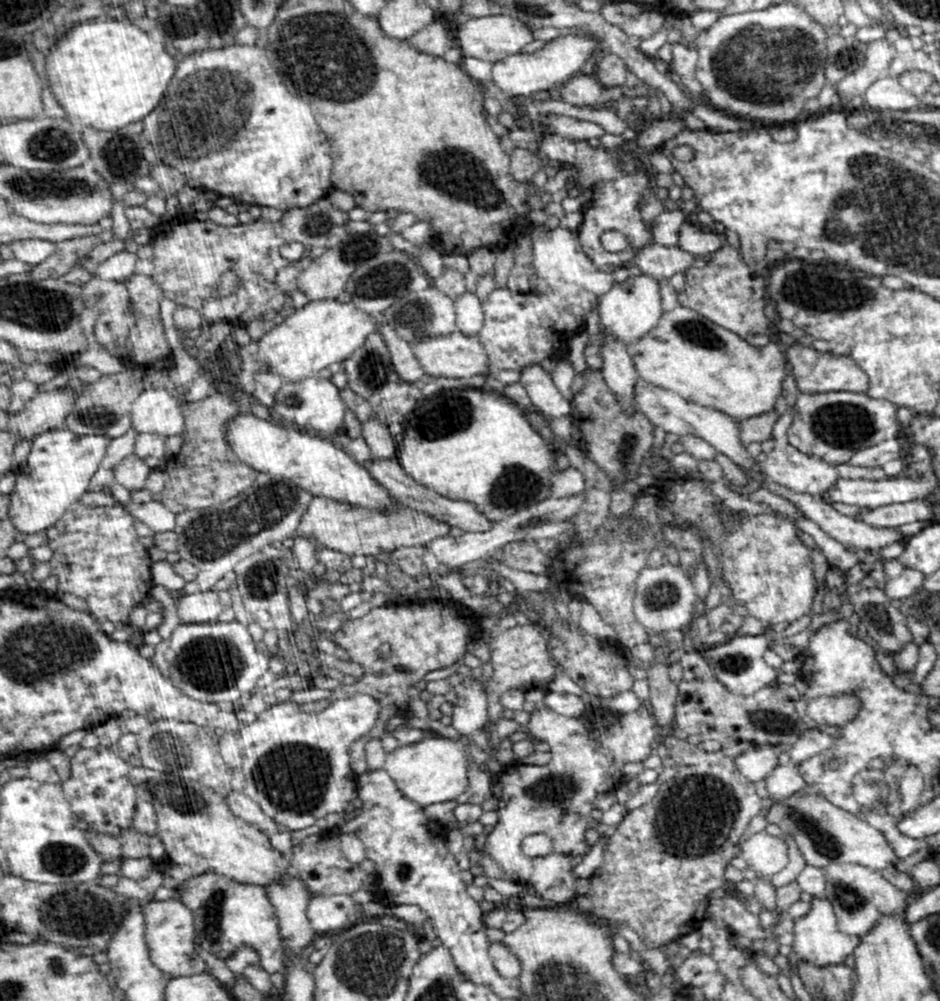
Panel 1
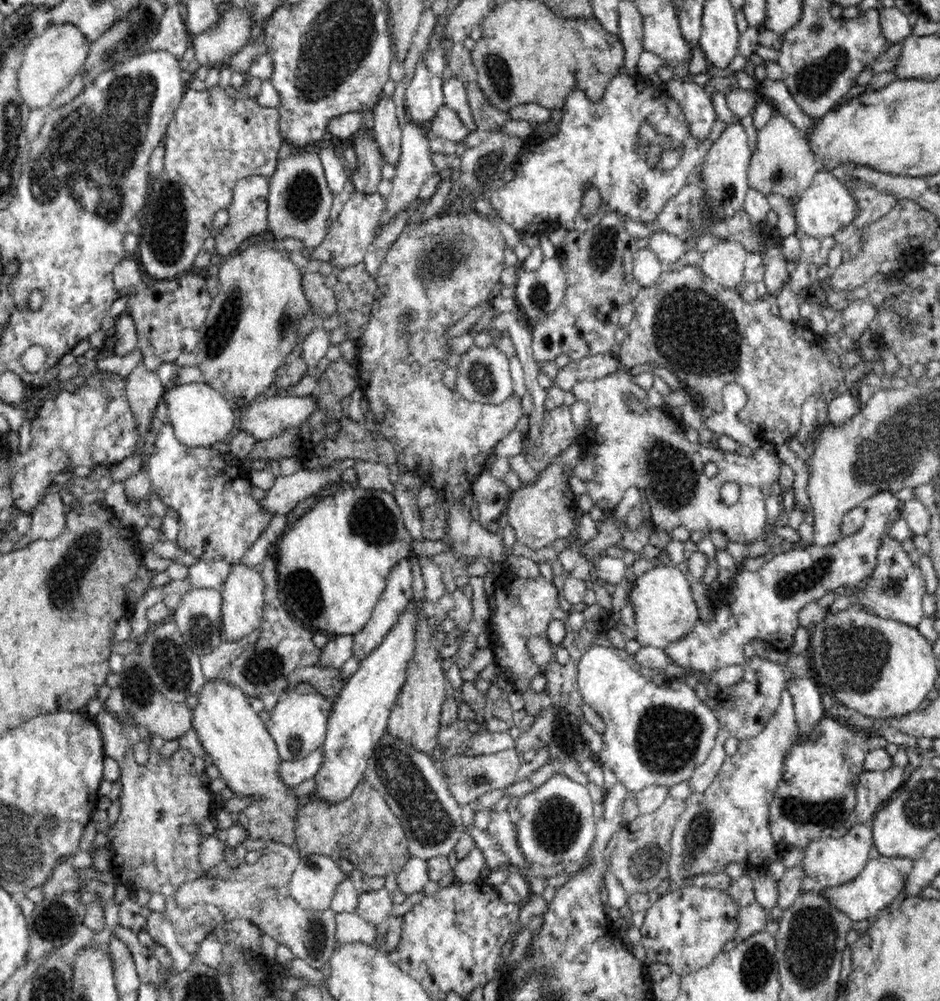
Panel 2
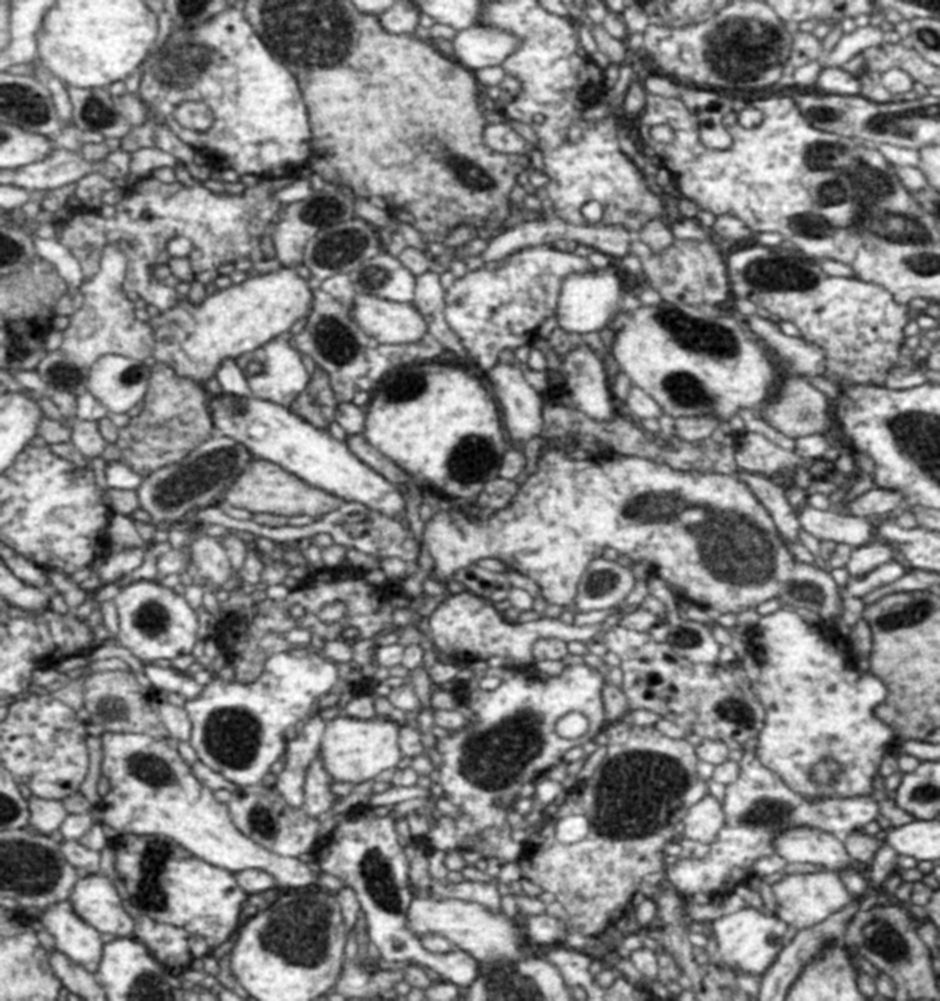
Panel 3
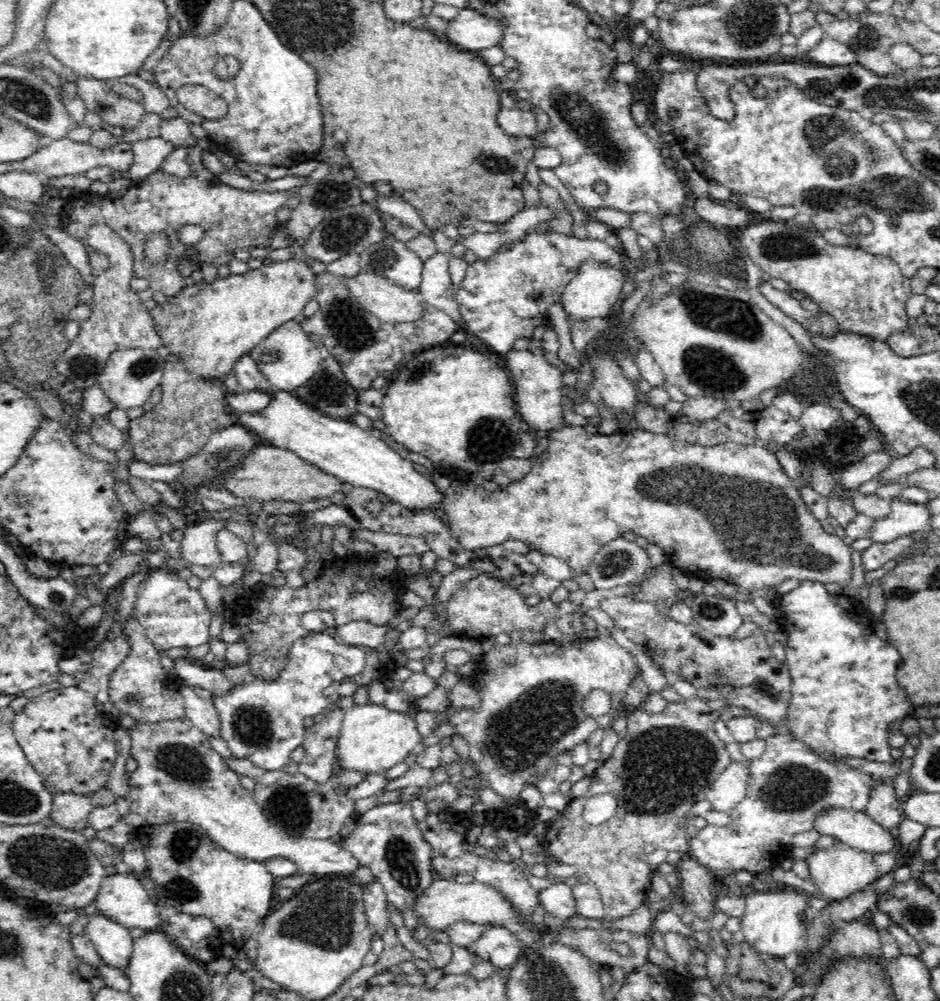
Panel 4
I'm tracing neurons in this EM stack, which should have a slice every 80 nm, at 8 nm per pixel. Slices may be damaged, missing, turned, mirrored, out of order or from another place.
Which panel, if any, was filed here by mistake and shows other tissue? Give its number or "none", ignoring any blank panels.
none

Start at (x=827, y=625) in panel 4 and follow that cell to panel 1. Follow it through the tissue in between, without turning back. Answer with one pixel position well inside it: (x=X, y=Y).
(x=889, y=762)

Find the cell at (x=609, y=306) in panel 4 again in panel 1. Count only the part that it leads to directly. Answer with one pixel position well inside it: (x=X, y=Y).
(x=629, y=312)

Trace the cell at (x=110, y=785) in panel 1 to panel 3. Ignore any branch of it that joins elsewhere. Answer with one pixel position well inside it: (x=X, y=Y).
(x=43, y=743)

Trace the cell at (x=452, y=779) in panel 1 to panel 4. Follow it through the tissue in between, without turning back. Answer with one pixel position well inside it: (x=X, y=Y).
(x=371, y=739)

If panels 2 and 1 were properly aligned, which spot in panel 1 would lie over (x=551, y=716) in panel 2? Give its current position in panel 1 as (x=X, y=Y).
(x=316, y=661)

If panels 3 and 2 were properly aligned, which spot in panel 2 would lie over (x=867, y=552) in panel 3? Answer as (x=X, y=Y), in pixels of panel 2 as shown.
(x=438, y=120)

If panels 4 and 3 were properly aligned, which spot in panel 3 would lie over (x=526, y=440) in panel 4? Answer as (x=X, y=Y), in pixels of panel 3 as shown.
(x=510, y=461)

